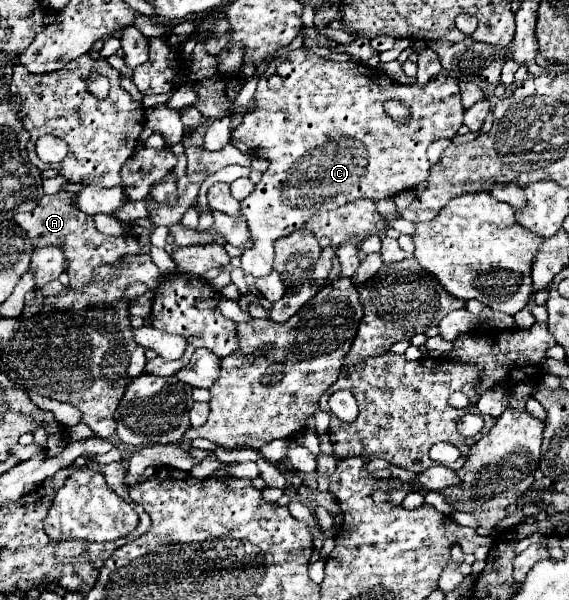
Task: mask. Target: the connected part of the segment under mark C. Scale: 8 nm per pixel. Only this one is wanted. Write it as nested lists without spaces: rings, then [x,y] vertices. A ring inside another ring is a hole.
[[[299,48],[299,50],[291,50],[291,52],[285,52],[281,56],[277,56],[269,68],[265,70],[265,74],[259,78],[259,84],[257,84],[257,92],[255,92],[255,100],[257,100],[257,108],[255,110],[249,110],[243,118],[243,124],[231,134],[231,144],[239,150],[257,150],[257,156],[259,158],[267,158],[269,160],[269,170],[263,172],[261,180],[257,182],[255,190],[251,196],[247,196],[243,202],[241,202],[241,214],[245,216],[245,220],[249,222],[249,232],[251,232],[251,238],[255,242],[253,248],[247,248],[241,256],[241,268],[245,270],[245,274],[249,276],[255,276],[255,278],[261,278],[261,276],[267,276],[271,274],[273,270],[273,242],[281,236],[287,236],[291,234],[293,230],[301,228],[311,216],[313,212],[317,210],[335,210],[343,204],[349,204],[353,200],[359,200],[359,198],[375,198],[375,200],[383,200],[383,198],[393,198],[395,194],[403,192],[403,190],[411,190],[415,188],[417,184],[425,182],[427,176],[429,176],[429,160],[427,160],[427,146],[439,138],[447,138],[447,136],[455,136],[457,130],[461,128],[463,124],[463,106],[461,106],[461,100],[459,100],[459,82],[451,76],[435,76],[435,80],[429,80],[423,88],[419,86],[407,86],[407,84],[397,84],[393,82],[391,78],[387,78],[387,74],[381,70],[381,68],[369,68],[361,62],[333,62],[333,60],[325,60],[305,48]],[[271,76],[281,76],[283,78],[283,84],[279,90],[271,90],[267,86],[267,80]],[[389,98],[397,98],[397,100],[405,100],[405,104],[409,108],[413,108],[413,120],[409,124],[397,124],[393,122],[385,112],[383,112],[383,102],[389,100]]]

